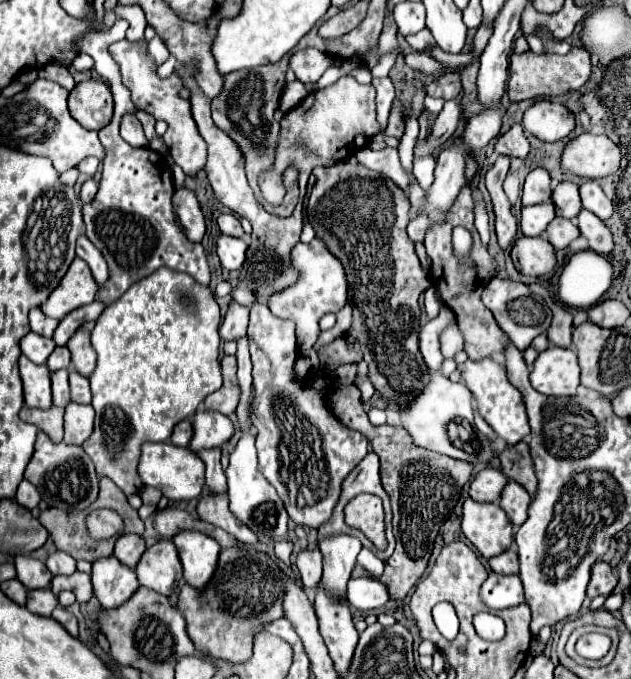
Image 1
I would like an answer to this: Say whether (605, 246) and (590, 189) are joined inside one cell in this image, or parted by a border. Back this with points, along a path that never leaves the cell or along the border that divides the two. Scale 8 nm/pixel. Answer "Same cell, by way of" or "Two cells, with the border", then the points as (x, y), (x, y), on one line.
Two cells, with the border (584, 208), (591, 211), (591, 213), (597, 215), (597, 217), (599, 217), (601, 221), (606, 222)

